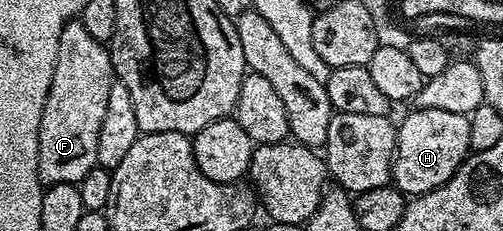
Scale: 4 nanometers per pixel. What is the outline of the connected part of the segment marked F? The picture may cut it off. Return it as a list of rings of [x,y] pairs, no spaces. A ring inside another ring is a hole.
[[[79,20],[68,22],[59,32],[59,52],[55,56],[55,76],[47,92],[43,120],[39,124],[37,171],[42,183],[76,184],[97,165],[99,128],[107,113],[107,92],[115,81],[106,43],[95,40]]]

